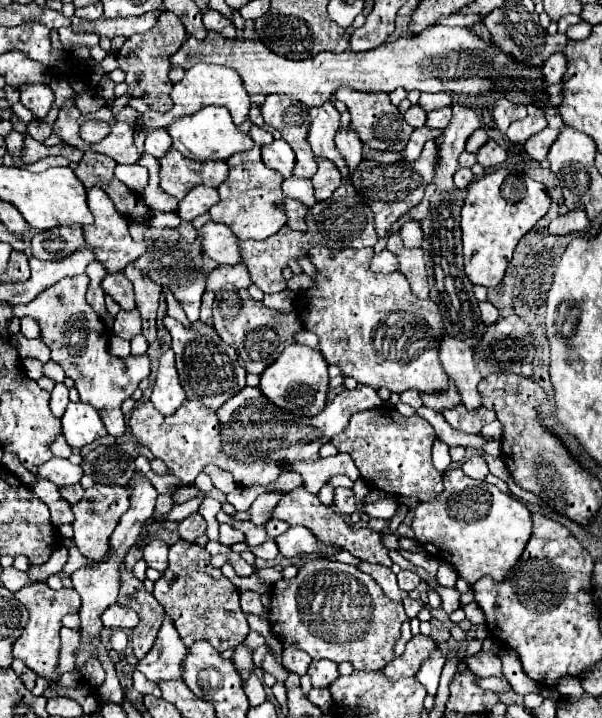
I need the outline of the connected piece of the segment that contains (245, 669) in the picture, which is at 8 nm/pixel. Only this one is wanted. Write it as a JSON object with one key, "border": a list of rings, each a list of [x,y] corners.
{"border":[[[237,644],[237,648],[233,650],[233,656],[231,656],[231,662],[237,668],[237,672],[241,674],[243,682],[255,672],[255,664],[251,660],[251,654],[253,654],[251,648],[247,648],[245,644]]]}

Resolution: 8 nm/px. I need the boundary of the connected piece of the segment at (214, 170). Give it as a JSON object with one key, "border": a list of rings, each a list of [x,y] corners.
{"border":[[[173,148],[159,162],[161,162],[161,188],[179,200],[183,200],[183,196],[197,184],[217,188],[229,176],[227,162],[213,160],[195,162],[181,156],[181,152]]]}

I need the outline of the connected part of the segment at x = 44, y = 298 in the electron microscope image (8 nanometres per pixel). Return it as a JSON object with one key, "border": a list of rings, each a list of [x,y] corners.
{"border":[[[85,274],[63,278],[59,284],[53,284],[51,288],[43,290],[29,304],[15,306],[13,314],[17,318],[29,316],[41,326],[41,340],[49,346],[51,360],[57,362],[65,370],[65,376],[69,376],[75,382],[81,402],[95,406],[109,434],[121,438],[125,434],[121,404],[137,390],[139,382],[149,376],[151,362],[147,354],[127,356],[127,358],[117,358],[109,354],[107,328],[99,318],[99,314],[85,300],[87,284],[89,278]]]}

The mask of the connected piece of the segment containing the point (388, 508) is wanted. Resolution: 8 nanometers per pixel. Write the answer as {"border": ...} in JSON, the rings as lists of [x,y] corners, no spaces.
{"border":[[[393,498],[379,499],[375,502],[362,501],[362,512],[371,518],[390,519],[395,514],[395,500]]]}

